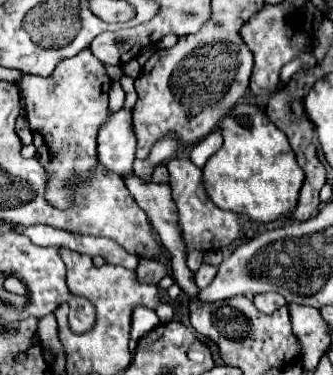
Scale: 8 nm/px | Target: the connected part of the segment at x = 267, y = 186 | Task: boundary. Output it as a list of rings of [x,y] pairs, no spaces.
[[[239,101],[219,121],[219,131],[223,145],[203,167],[203,185],[213,203],[261,223],[293,211],[305,175],[295,161],[287,135],[269,121],[267,113],[257,105]]]

